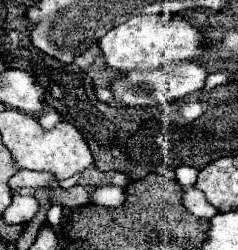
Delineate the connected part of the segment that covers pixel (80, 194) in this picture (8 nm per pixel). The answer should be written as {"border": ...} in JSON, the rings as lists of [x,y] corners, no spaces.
{"border":[[[74,186],[70,190],[62,190],[56,188],[52,190],[52,204],[62,204],[66,208],[76,208],[76,206],[84,206],[90,204],[90,196],[92,196],[92,186]]]}

